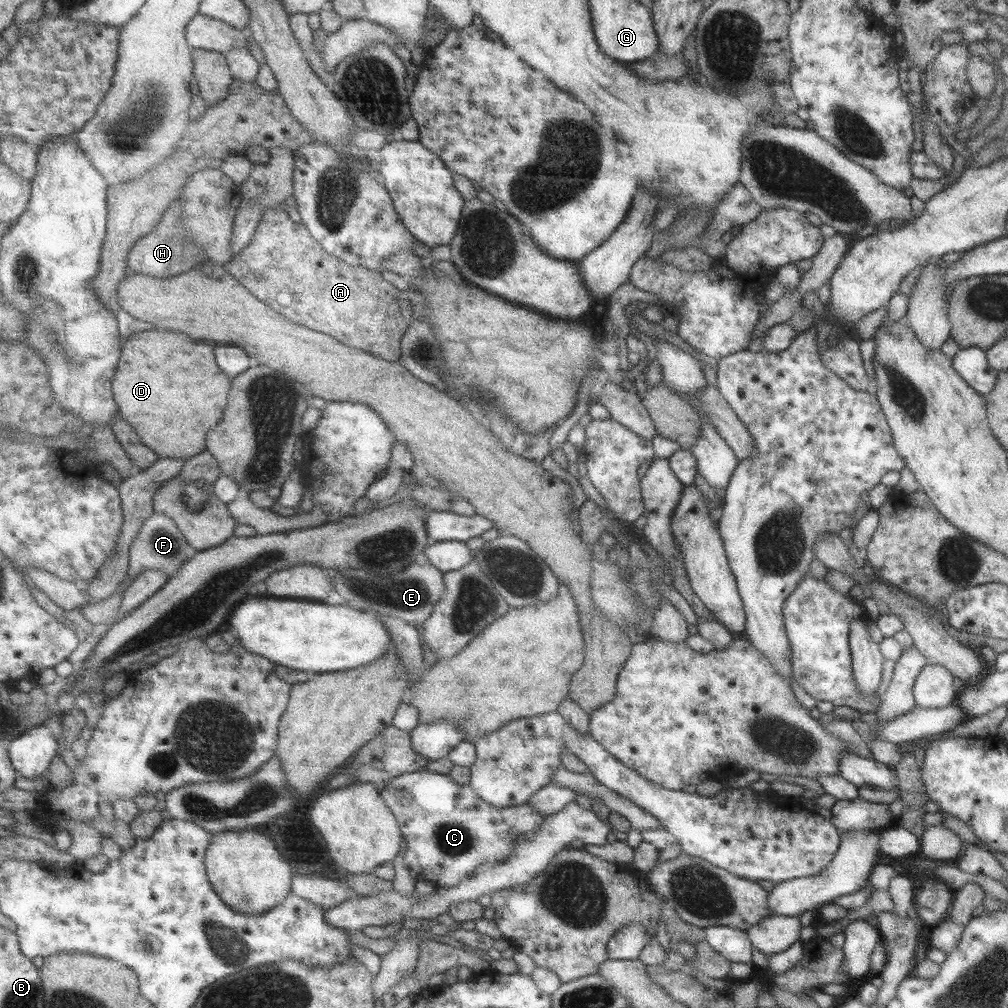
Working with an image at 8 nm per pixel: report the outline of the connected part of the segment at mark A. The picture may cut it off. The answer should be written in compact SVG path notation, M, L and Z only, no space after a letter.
M286 207L269 209L260 219L253 240L224 267L247 286L259 300L267 302L271 308L275 308L279 314L287 316L289 320L309 326L311 330L331 334L337 340L345 342L347 346L366 350L373 356L384 358L389 362L401 360L401 341L415 316L415 306L407 296L408 292L399 290L389 280L385 280L379 270L351 266L329 254L302 222L297 222L289 216Z

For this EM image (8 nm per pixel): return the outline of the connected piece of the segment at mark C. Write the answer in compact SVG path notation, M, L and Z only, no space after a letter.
M427 768L395 777L382 794L384 795L385 802L390 806L390 809L396 814L397 820L400 822L402 834L407 844L406 855L404 856L405 862L411 866L416 881L427 880L437 886L441 885L448 888L459 886L466 878L473 876L482 864L500 864L500 862L506 862L508 858L512 858L512 854L514 854L518 842L520 842L522 838L534 838L538 830L542 827L542 824L544 824L549 817L540 813L531 803L507 808L493 806L493 803L487 802L484 798L481 798L481 795L477 794L477 791L469 783L462 785L454 778L451 778L451 775L433 772Z

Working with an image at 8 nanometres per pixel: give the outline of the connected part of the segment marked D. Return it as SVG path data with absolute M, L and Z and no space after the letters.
M151 330L133 334L131 340L125 344L121 362L117 366L113 390L117 394L121 414L137 428L139 436L147 446L153 448L161 458L190 459L207 451L208 434L221 422L225 414L231 386L231 378L217 366L213 342L201 342L181 334Z

